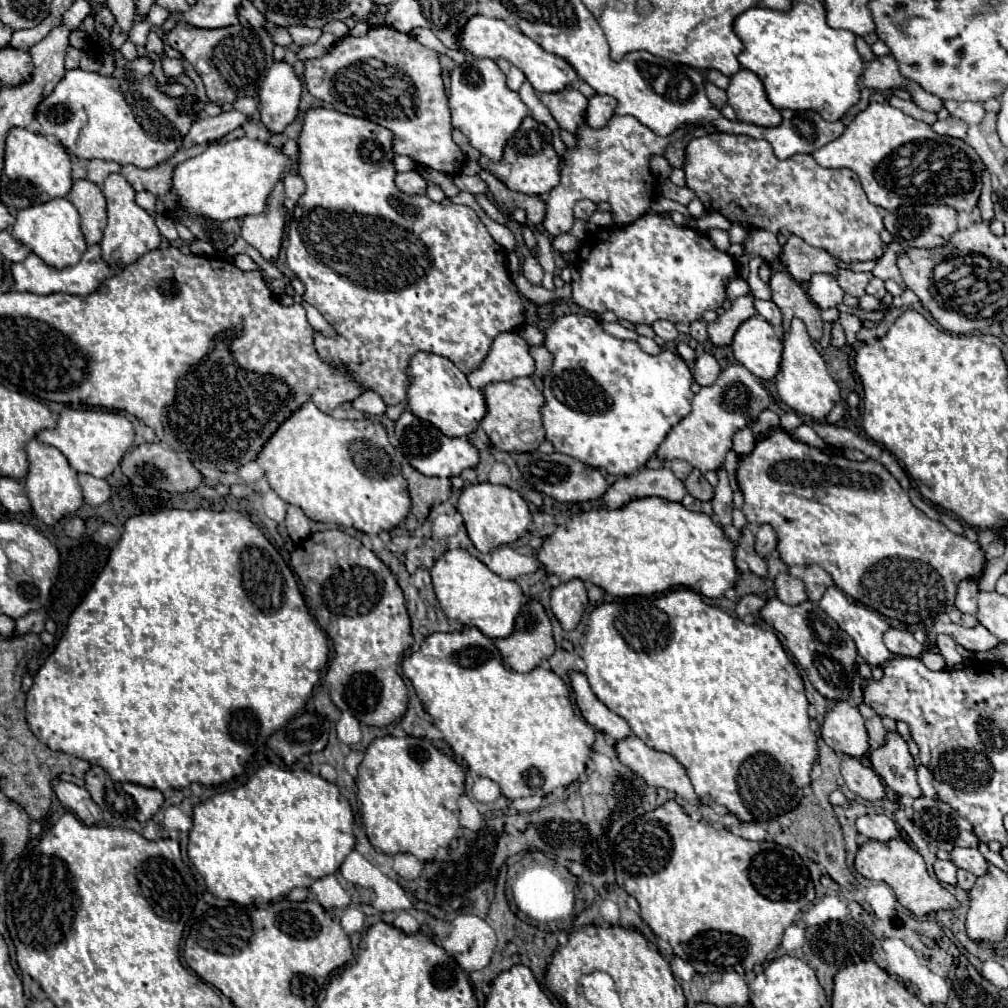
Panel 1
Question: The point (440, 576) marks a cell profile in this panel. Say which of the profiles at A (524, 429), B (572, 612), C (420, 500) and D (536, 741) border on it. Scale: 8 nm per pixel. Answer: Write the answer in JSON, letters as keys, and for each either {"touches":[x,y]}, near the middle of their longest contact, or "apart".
{"A":"apart","B":"apart","C":"apart","D":{"touches":[479,630]}}

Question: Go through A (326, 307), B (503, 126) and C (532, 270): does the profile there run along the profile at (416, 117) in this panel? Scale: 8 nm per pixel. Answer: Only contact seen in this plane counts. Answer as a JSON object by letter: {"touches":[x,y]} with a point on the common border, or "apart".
{"A":{"touches":[369,120]},"B":{"touches":[449,112]},"C":"apart"}

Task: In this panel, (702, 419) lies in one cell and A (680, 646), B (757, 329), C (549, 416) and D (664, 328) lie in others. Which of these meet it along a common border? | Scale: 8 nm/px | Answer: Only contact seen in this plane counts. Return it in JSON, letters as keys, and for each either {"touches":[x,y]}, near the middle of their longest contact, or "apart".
{"A":"apart","B":{"touches":[749,371]},"C":{"touches":[675,424]},"D":"apart"}

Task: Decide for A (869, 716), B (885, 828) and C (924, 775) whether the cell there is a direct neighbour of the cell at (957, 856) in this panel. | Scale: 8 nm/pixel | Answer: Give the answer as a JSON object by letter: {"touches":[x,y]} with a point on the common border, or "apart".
{"A":"apart","B":"apart","C":"apart"}

